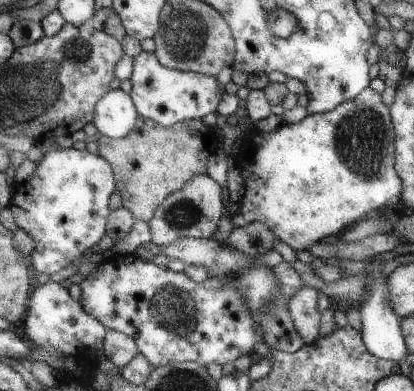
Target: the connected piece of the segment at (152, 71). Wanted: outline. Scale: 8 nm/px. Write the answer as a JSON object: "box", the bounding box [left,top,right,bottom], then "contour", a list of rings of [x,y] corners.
{"box":[129,51,222,126],"contour":[[[140,51],[133,59],[133,71],[129,78],[132,83],[130,95],[134,98],[140,118],[153,120],[160,126],[172,126],[184,120],[201,119],[214,112],[220,104],[222,85],[218,86],[216,76],[166,68],[158,62],[153,52]]]}

